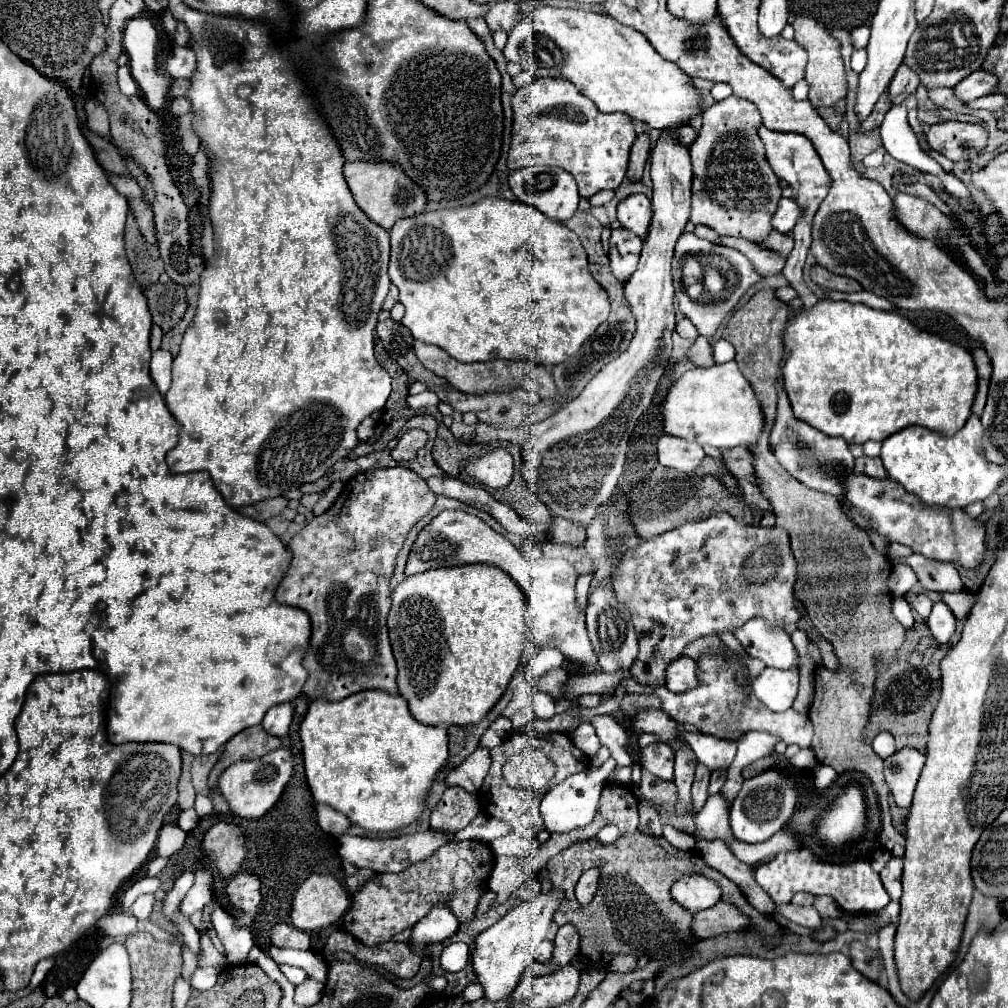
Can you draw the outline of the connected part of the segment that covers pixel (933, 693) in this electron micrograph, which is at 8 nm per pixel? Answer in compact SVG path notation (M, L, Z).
M914 623L914 631L908 629L906 641L902 643L902 649L898 649L898 659L892 665L878 665L878 677L874 685L874 701L868 717L868 725L862 731L864 741L872 741L876 733L890 731L896 739L898 749L912 747L920 753L926 751L926 739L928 739L928 723L934 713L934 705L940 697L940 683L932 681L926 665L932 657L932 653L938 649L938 643L934 641L930 629L926 623Z

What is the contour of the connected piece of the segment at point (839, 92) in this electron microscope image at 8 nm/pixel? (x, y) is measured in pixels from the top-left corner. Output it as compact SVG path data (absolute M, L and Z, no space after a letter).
M798 15L792 23L794 27L794 41L806 49L808 53L808 63L806 63L806 73L804 79L808 83L808 99L810 103L818 109L818 107L830 107L836 101L844 99L848 93L846 87L846 73L844 73L844 65L842 65L842 57L840 57L840 45L838 41L812 17L806 15Z

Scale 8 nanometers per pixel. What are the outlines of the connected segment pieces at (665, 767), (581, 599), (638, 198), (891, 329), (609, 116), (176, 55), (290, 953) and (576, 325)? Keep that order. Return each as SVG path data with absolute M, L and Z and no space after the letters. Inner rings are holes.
M650 743L640 749L640 765L666 781L674 779L674 751L664 743Z
M592 571L580 575L580 577L578 577L578 583L576 583L576 601L578 601L578 607L580 607L582 611L586 611L586 597L588 597L590 581L592 581Z
M630 195L618 205L618 221L624 229L632 231L640 239L646 239L650 227L650 199L646 195Z
M822 299L812 309L800 309L798 315L788 319L784 347L790 351L782 369L784 387L794 415L830 437L844 437L848 445L864 445L866 441L882 443L910 425L954 435L972 413L978 373L970 351L918 329L900 313Z
M534 79L512 97L514 123L508 153L508 169L532 165L562 167L574 175L580 197L590 199L602 189L618 189L626 177L628 157L636 131L624 113L602 113L566 79Z
M174 47L174 51L164 59L164 63L160 65L162 71L168 73L168 77L180 77L180 79L190 79L194 73L196 61L194 61L194 53L186 47Z
M260 945L276 963L288 963L288 965L296 965L296 967L302 967L308 977L320 981L320 983L326 983L328 979L328 965L326 961L314 953L314 951L298 951L298 949L282 949L282 947L276 947L276 945Z
M484 197L472 205L460 205L452 209L438 209L420 213L416 217L406 217L402 221L396 221L390 231L392 241L392 253L390 253L390 279L400 289L400 303L406 307L406 315L402 319L402 325L410 329L410 333L428 343L444 349L448 355L456 357L458 361L492 361L492 359L514 359L514 361L534 361L544 367L554 367L562 361L568 361L582 343L594 333L594 329L606 321L610 313L610 299L604 293L604 289L594 281L594 277L588 271L588 259L586 251L576 237L574 231L570 231L566 225L552 221L544 217L538 209L522 203L522 201L508 201L502 197Z

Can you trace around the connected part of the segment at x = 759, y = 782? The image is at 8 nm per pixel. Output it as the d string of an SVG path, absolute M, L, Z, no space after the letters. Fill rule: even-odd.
M778 767L764 771L752 779L746 779L730 809L730 825L734 835L744 843L760 843L770 839L776 831L780 831L790 821L796 809L798 789L800 789L798 777L786 775Z

